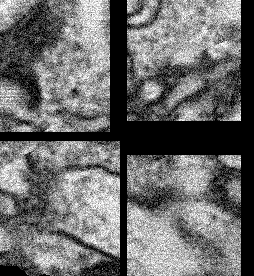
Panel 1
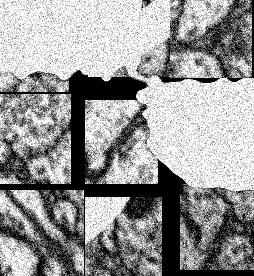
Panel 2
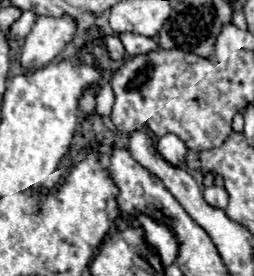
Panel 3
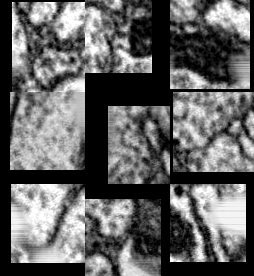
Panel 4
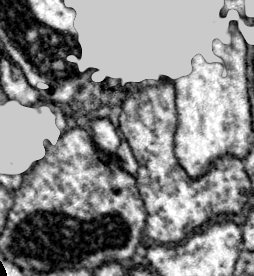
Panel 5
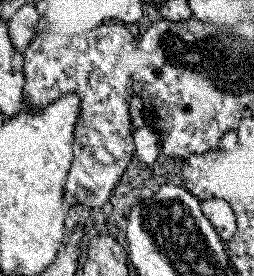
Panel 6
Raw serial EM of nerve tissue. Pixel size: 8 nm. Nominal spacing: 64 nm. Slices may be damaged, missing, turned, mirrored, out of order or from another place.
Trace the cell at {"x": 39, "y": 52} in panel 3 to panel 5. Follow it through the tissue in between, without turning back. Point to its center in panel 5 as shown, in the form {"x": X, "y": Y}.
{"x": 206, "y": 260}

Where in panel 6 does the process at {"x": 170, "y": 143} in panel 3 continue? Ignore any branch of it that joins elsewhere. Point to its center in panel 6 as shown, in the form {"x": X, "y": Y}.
{"x": 147, "y": 142}

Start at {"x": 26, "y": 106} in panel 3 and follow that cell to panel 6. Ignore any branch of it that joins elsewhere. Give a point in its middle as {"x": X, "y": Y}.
{"x": 25, "y": 209}

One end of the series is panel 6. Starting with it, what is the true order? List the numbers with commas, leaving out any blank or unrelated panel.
6, 5, 4, 1, 2, 3

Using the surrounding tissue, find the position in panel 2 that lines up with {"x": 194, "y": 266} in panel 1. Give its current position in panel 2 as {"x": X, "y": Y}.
{"x": 93, "y": 170}

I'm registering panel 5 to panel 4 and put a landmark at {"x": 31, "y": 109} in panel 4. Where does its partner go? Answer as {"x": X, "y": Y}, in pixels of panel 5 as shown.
{"x": 233, "y": 124}

